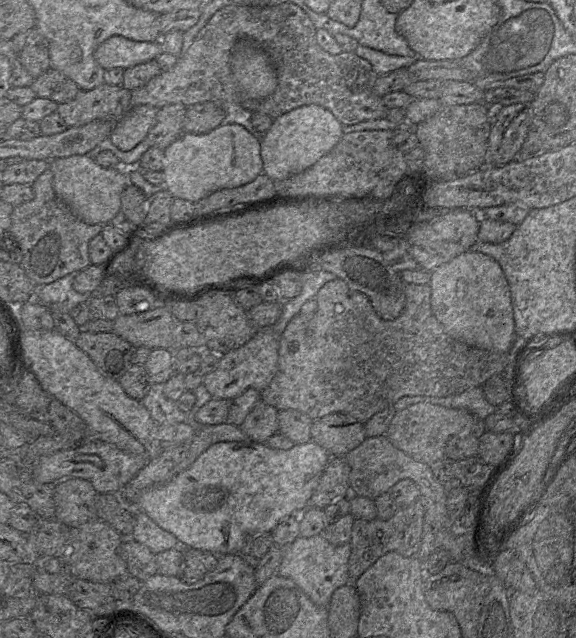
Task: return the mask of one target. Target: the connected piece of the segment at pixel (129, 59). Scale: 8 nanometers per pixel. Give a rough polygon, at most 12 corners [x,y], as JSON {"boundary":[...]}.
{"boundary":[[111,36],[94,51],[104,69],[127,69],[156,60],[160,38]]}

